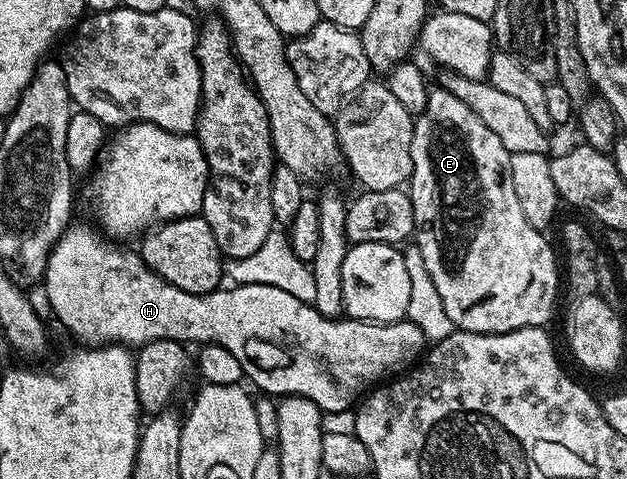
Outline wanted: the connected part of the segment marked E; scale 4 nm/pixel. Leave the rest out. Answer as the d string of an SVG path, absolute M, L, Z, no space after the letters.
M441 89L431 90L425 108L418 116L415 116L412 135L412 161L413 173L408 180L408 194L413 205L413 219L415 226L414 243L420 247L424 262L430 273L437 292L444 303L444 310L448 313L455 328L468 333L484 333L495 335L496 333L508 333L525 327L547 326L546 322L554 315L554 298L558 295L558 273L560 277L560 263L554 260L554 251L550 243L545 239L539 228L528 225L528 217L524 217L524 209L520 209L520 200L516 198L516 189L512 189L512 169L510 168L511 153L500 145L500 137L460 101L460 97L452 97L452 93Z

